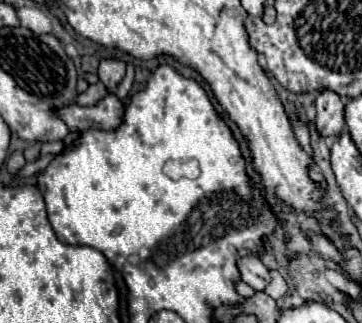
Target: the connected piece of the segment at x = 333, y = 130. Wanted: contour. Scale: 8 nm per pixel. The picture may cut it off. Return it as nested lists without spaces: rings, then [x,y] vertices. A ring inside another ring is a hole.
[[[323,90],[317,100],[317,130],[321,136],[339,136],[345,128],[345,102],[333,90]]]

